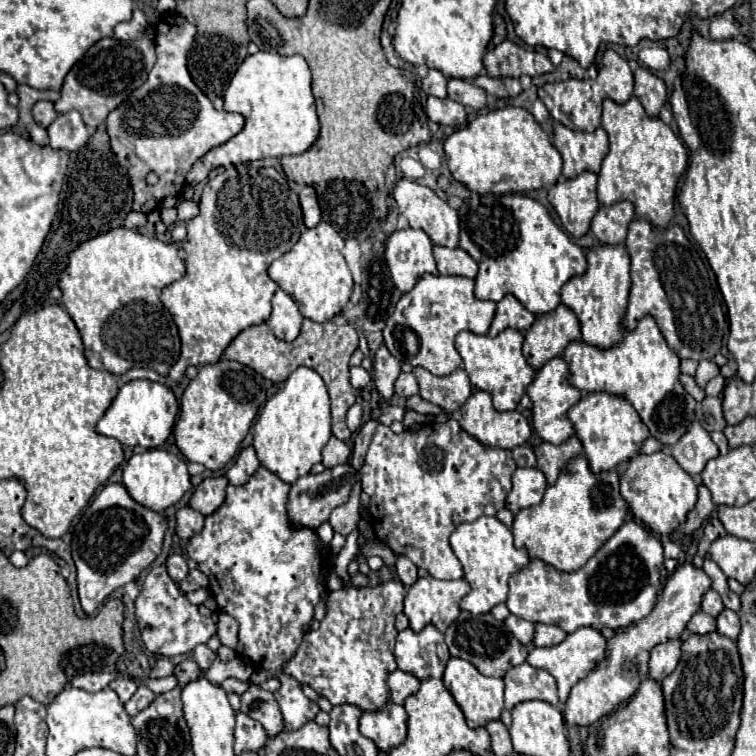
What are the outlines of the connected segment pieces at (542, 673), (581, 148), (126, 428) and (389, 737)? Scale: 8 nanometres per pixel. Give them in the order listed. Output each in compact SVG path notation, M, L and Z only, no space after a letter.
M519 664L507 672L505 680L505 708L511 710L515 704L525 700L543 700L553 706L559 706L557 682L547 670L539 670L525 664Z
M557 124L553 132L553 146L563 158L563 178L577 176L585 170L599 174L601 160L609 152L607 132L601 126L593 132L575 132Z
M131 380L121 386L117 398L113 400L105 416L99 420L97 432L103 436L117 438L121 444L159 448L173 430L177 410L179 410L179 404L175 400L175 394L167 386L151 380Z
M387 702L379 710L363 712L359 728L363 736L371 738L379 750L389 752L393 746L399 746L405 740L407 712L403 706Z

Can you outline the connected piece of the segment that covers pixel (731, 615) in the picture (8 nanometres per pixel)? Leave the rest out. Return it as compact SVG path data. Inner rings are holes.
M725 608L725 610L717 616L717 632L719 632L719 634L735 640L735 638L739 636L739 628L741 628L741 624L739 624L737 612Z

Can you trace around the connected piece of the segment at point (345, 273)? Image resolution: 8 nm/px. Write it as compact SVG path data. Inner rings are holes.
M319 222L315 228L301 234L299 242L269 266L271 280L277 282L277 286L297 302L301 314L313 322L327 322L335 318L349 302L353 278L341 250L343 238L331 224Z

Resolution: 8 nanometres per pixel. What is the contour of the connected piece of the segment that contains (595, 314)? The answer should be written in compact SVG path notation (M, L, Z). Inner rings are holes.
M597 244L587 252L587 262L585 274L573 276L563 284L561 302L577 314L583 340L591 340L591 344L615 344L615 340L619 340L619 328L623 328L621 322L631 288L627 248L623 244Z

